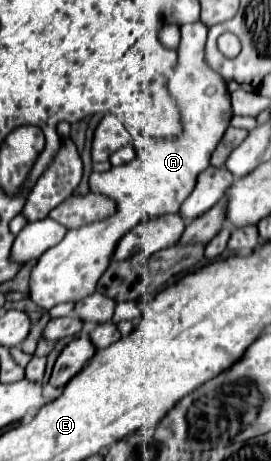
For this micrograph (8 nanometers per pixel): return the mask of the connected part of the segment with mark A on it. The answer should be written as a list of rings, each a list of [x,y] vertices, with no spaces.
[[[192,23],[182,25],[180,31],[182,41],[176,51],[178,61],[166,87],[178,105],[182,133],[174,139],[138,139],[140,143],[136,143],[136,159],[132,163],[90,175],[90,191],[112,199],[116,203],[116,211],[102,221],[70,229],[58,245],[38,259],[30,277],[30,297],[36,305],[52,309],[58,303],[76,303],[92,295],[98,279],[110,265],[110,257],[118,241],[146,219],[178,213],[184,199],[192,193],[198,173],[210,165],[210,155],[232,119],[230,93],[224,79],[210,69],[204,59],[208,27],[204,23]]]

